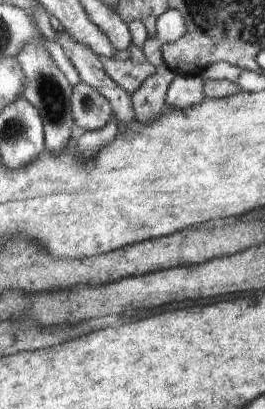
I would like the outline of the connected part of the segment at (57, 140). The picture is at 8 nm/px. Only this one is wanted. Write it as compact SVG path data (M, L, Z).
M41 39L27 41L16 58L19 60L23 73L25 73L23 98L39 111L43 120L46 150L53 155L59 155L65 149L67 141L73 139L74 133L78 133L70 102L72 85L69 85L69 81L65 79L63 71L59 71L59 67L51 59L51 55L49 55L49 51Z

